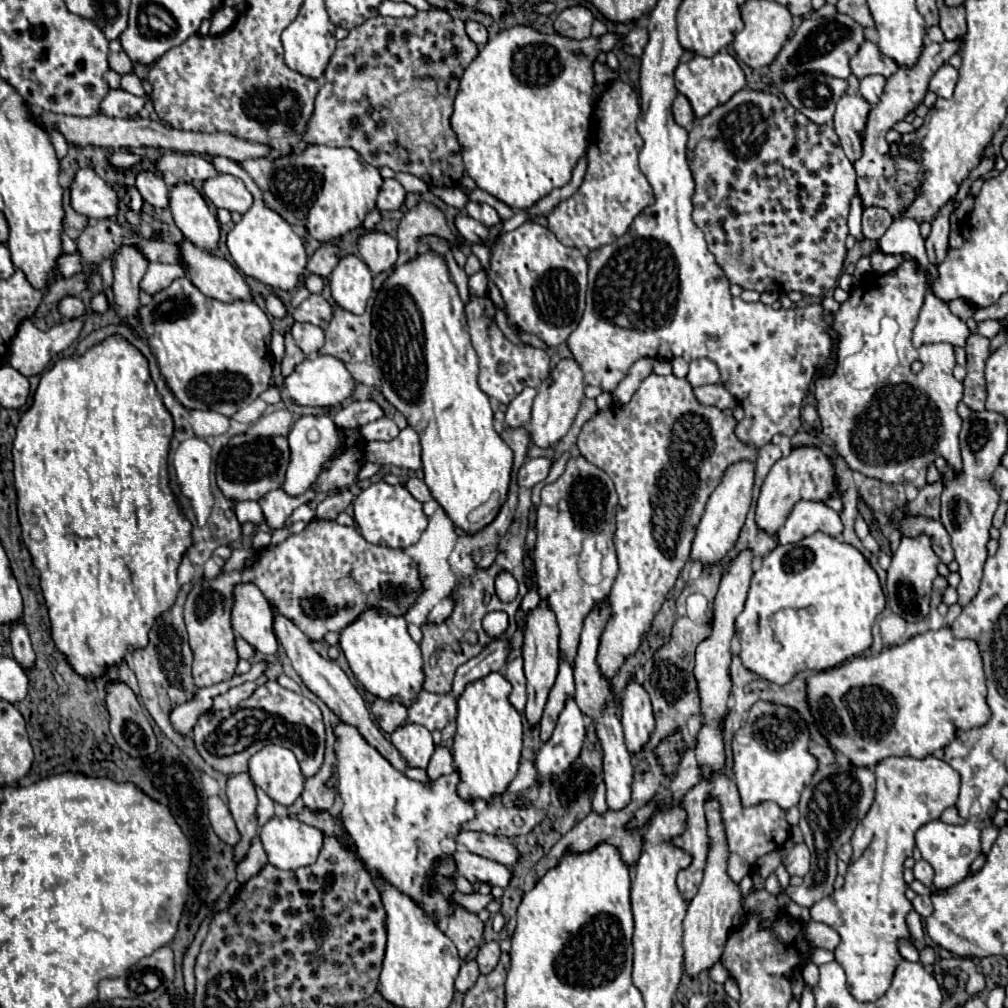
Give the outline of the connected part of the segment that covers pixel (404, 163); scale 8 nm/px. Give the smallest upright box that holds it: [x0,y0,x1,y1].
[304,8,478,188]

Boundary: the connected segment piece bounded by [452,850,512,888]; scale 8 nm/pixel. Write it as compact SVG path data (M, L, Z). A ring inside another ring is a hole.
M454 852L452 854L456 870L460 876L464 876L470 882L484 882L488 886L500 886L506 888L512 874L508 874L508 866L492 862L488 858L482 858L472 852Z

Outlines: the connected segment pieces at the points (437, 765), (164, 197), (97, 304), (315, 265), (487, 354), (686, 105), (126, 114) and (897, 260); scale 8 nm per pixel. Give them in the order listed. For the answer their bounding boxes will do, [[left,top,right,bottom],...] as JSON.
[[426,746,454,780],[136,172,168,208],[90,292,110,314],[308,242,340,276],[466,294,550,406],[672,94,694,128],[100,90,150,118],[872,250,904,274]]

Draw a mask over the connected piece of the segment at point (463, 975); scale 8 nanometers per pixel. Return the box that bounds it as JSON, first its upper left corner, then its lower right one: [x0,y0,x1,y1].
[456,960,480,992]

